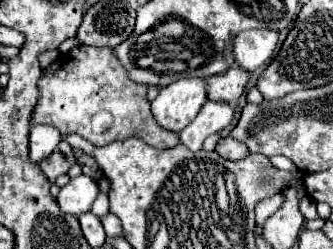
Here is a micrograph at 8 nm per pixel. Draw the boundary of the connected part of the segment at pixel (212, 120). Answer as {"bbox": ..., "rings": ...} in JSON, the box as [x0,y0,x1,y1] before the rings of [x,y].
{"bbox":[179,101,233,151],"rings":[[[207,101],[199,115],[183,129],[179,131],[179,139],[185,147],[191,151],[199,151],[205,137],[223,131],[233,121],[233,107],[221,101]]]}

